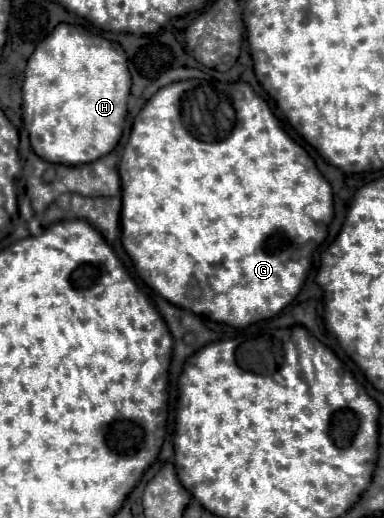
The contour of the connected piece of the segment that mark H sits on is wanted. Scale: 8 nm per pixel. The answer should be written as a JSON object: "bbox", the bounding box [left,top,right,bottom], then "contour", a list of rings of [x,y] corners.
{"bbox":[23,24,131,166],"contour":[[[59,24],[31,54],[23,80],[23,121],[35,154],[63,166],[83,166],[109,154],[123,132],[131,76],[117,42]]]}

